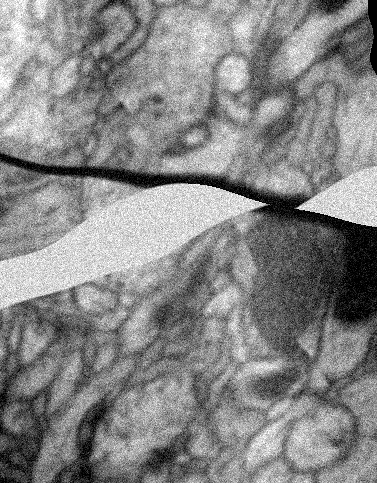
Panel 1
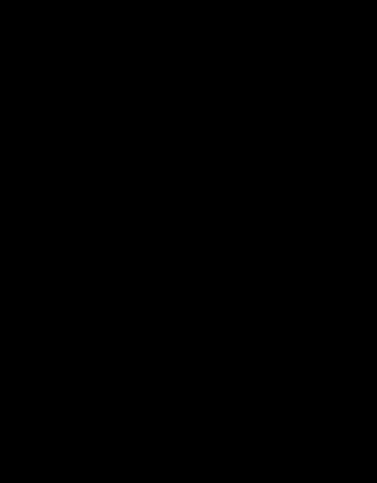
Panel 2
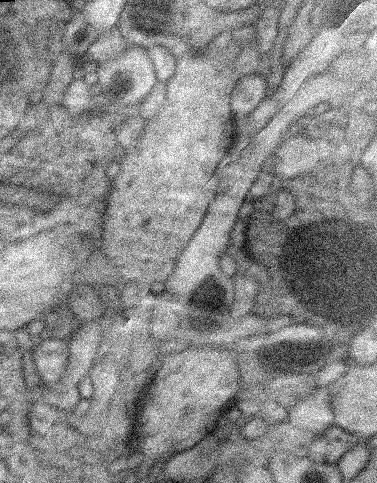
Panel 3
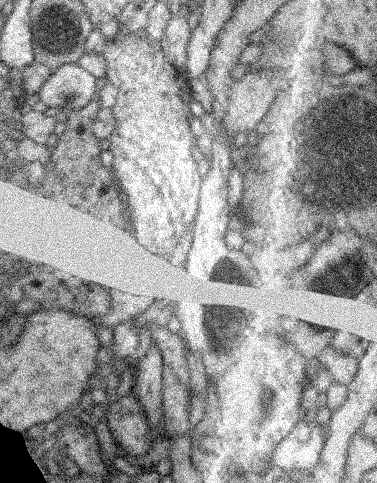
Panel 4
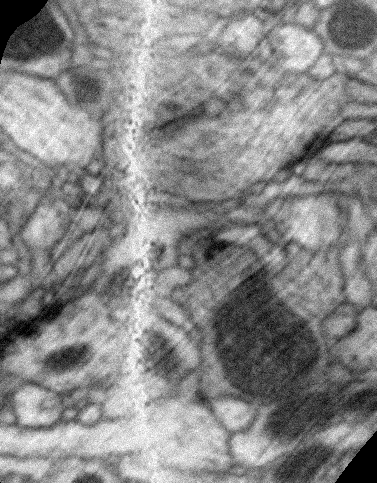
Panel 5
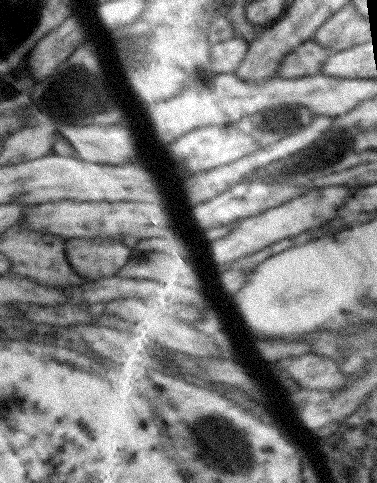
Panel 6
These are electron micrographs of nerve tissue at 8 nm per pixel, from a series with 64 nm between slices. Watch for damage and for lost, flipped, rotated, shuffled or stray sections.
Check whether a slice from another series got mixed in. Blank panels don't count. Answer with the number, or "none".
6

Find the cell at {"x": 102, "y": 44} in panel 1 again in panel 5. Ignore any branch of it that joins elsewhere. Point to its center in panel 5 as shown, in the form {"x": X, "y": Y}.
{"x": 297, "y": 49}

